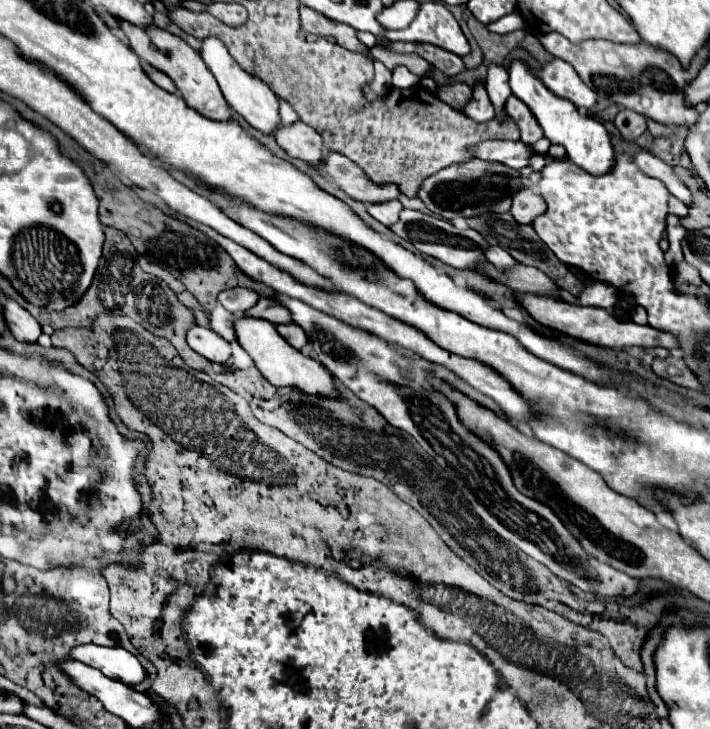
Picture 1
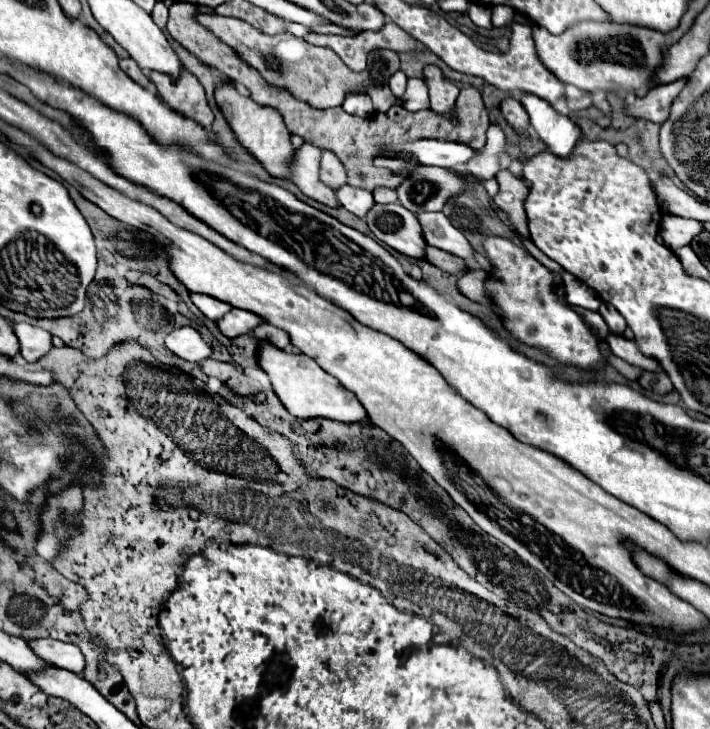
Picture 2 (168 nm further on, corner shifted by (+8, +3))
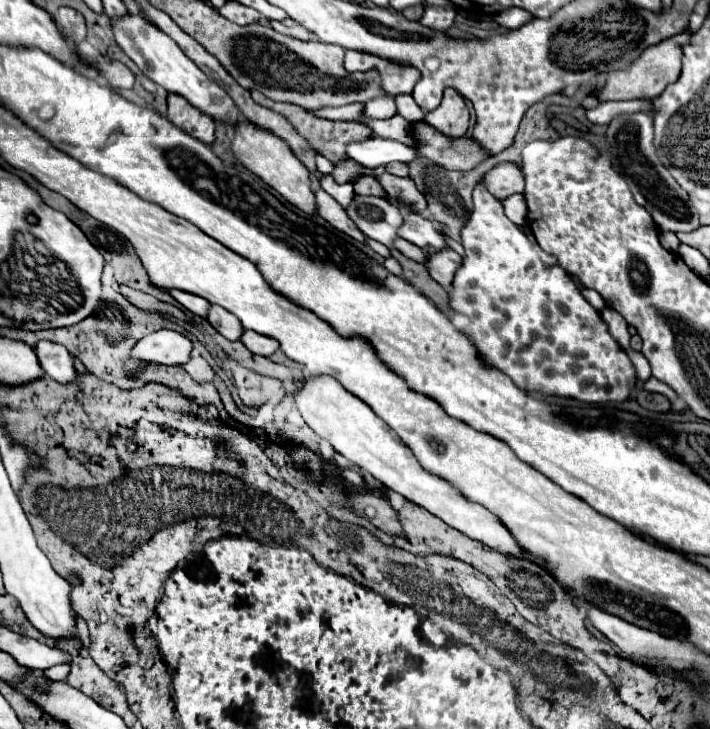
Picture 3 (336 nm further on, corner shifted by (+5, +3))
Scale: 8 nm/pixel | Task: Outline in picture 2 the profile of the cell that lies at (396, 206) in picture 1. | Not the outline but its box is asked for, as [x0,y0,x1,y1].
[334,184,374,218]

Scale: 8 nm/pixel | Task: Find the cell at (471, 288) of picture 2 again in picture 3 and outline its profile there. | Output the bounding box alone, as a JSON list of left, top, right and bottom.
[427,250,461,292]

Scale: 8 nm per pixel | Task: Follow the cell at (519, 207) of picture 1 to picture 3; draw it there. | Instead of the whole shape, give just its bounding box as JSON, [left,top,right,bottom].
[483,162,523,200]

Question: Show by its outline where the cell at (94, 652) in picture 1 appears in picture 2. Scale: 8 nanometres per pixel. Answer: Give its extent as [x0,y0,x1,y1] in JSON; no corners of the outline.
[28,638,84,676]

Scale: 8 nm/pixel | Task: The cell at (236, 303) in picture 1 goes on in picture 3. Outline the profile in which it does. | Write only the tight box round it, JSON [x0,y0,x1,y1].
[169,290,211,316]

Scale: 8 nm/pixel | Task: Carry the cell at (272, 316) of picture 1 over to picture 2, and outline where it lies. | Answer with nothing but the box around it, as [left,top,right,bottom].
[216,308,264,338]

